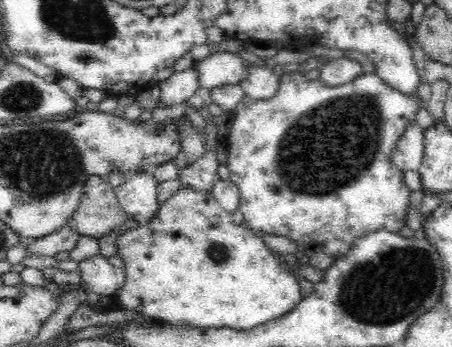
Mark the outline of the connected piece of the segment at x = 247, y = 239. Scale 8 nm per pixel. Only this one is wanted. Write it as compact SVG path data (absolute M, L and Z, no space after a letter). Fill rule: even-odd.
M181 186L176 193L175 196L159 206L158 212L149 222L129 229L123 234L119 233L115 238L117 254L123 259L125 265L125 282L118 291L119 302L121 302L123 308L135 310L135 312L142 313L151 319L169 320L169 323L201 324L201 328L223 328L223 326L227 326L227 328L250 329L275 320L275 318L281 318L301 302L299 278L296 274L288 270L287 272L281 270L281 268L285 268L281 258L265 245L261 237L255 236L251 229L247 229L244 224L237 225L233 223L231 213L227 213L220 208L211 191L201 192L191 187Z

